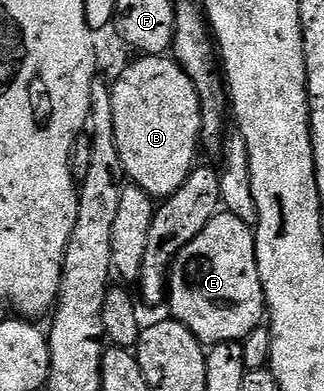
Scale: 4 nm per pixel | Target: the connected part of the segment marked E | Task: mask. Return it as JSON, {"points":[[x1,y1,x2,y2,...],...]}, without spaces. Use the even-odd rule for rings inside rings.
{"points":[[219,212,206,228,178,254,170,267,168,307,173,321,182,322,203,344,241,343,267,317,266,293,260,280,256,260,254,230,244,220,227,212]]}

